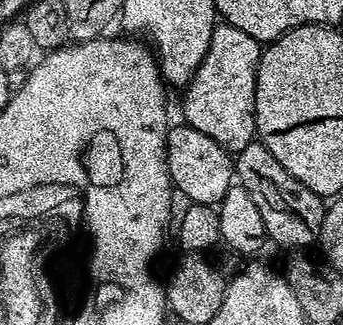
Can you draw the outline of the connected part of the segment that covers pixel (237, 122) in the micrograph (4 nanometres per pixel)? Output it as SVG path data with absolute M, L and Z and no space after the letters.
M223 22L217 23L210 38L210 50L183 89L183 123L202 130L206 138L214 138L230 154L242 151L257 139L256 75L262 51L261 41L250 38L242 30Z

